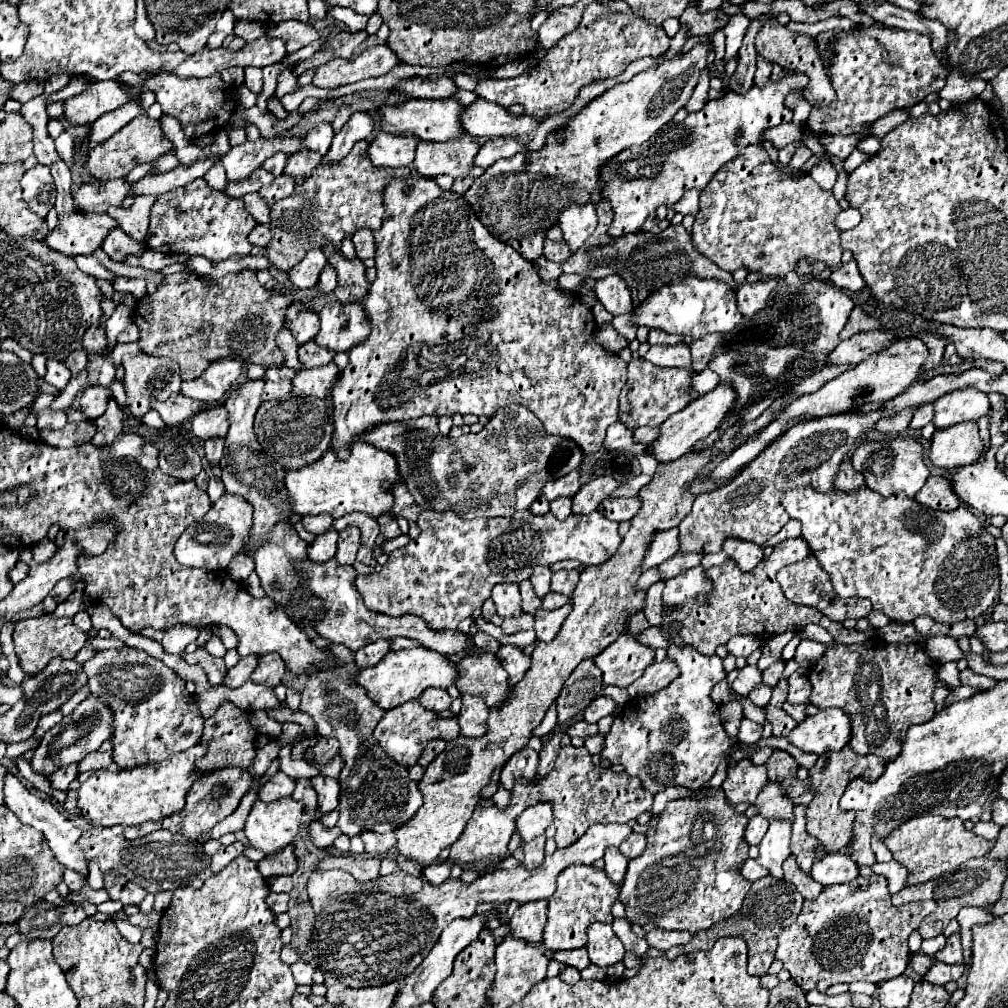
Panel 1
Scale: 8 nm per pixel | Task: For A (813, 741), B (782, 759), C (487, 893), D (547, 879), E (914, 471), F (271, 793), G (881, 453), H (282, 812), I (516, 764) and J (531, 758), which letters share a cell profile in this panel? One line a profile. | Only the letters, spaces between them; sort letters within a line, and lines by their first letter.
A
B
C D
E G
F
H
I J

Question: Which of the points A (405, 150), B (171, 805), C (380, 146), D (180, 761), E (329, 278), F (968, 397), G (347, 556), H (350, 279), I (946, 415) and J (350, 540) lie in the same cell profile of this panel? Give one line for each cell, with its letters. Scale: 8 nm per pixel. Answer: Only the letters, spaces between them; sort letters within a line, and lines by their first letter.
A C
B D
E
F I
G J
H

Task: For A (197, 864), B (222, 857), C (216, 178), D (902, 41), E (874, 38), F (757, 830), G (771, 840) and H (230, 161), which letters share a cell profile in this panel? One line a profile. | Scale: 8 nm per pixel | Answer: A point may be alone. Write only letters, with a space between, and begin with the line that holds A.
A
B
C
D E
F
G
H

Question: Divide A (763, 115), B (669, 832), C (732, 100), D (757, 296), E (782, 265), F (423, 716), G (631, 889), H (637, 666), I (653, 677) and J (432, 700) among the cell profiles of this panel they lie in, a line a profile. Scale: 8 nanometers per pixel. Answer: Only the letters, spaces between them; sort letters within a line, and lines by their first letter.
A C
B G
D
E
F
H
I
J

